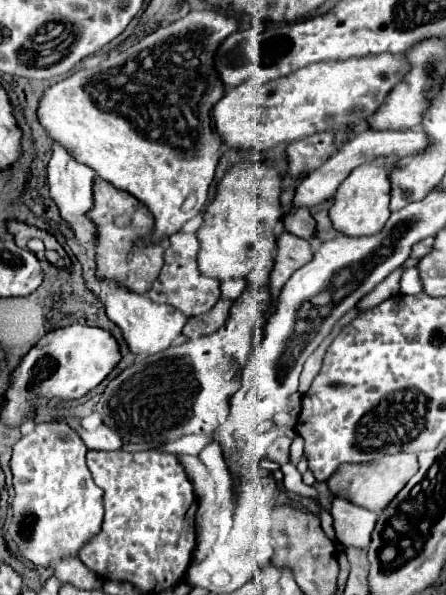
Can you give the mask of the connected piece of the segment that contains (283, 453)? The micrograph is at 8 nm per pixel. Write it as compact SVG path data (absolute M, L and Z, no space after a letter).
M287 436L277 438L277 440L267 448L267 458L273 460L273 462L279 462L279 464L289 462L289 444L291 444L291 438L287 438Z

